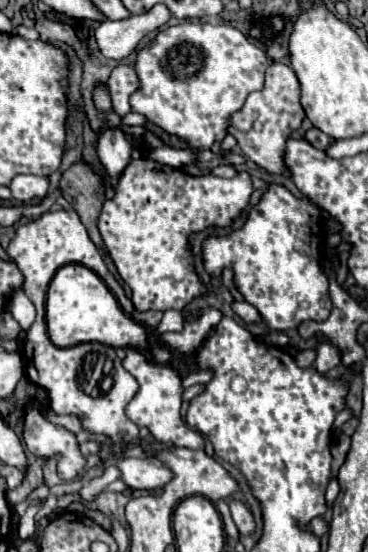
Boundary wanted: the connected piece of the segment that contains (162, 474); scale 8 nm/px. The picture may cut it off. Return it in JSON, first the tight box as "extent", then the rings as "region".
{"extent":[116,456,174,490],"region":[[[154,456],[124,458],[116,466],[122,472],[122,480],[134,490],[160,490],[174,478],[174,472]]]}

